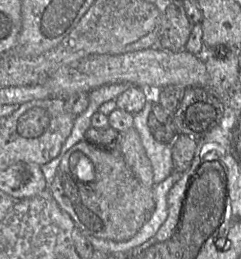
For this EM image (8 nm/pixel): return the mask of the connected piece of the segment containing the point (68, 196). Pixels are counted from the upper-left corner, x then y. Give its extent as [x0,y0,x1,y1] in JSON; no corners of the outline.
[49,140,155,241]

